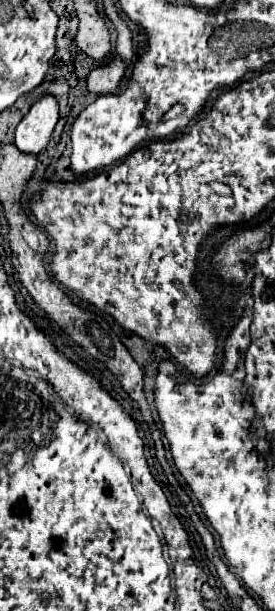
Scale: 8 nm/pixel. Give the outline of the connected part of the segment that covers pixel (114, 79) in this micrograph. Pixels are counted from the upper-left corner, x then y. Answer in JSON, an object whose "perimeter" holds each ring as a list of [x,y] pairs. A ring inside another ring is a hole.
{"perimeter":[[[113,60],[109,64],[103,64],[95,70],[91,70],[91,74],[87,76],[87,88],[93,94],[115,94],[121,86],[123,74],[125,74],[127,64]]]}

